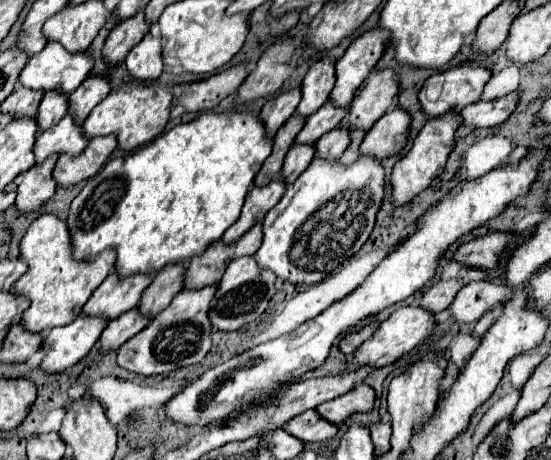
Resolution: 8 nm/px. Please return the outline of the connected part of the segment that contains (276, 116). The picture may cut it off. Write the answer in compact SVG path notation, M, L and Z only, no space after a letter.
M292 88L288 92L282 92L282 94L270 98L264 104L264 108L260 112L260 118L264 120L266 130L268 130L270 136L274 136L276 130L296 112L296 106L300 102L300 96L302 96L300 88Z

